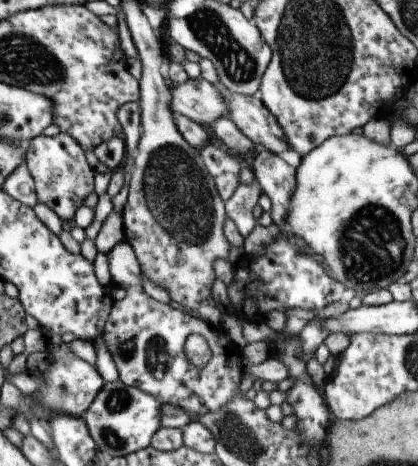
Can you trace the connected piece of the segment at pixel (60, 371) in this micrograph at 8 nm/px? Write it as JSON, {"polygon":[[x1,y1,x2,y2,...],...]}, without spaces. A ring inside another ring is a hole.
{"polygon":[[67,343,61,346,50,344,52,361,49,368,41,375,43,387,37,389,27,397,33,416,39,420,49,418,53,414,69,414,69,416,83,417,85,410,95,400,97,394,105,384,99,371,90,363,77,357]]}

